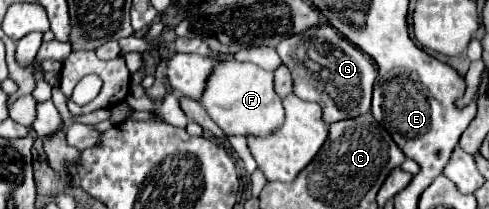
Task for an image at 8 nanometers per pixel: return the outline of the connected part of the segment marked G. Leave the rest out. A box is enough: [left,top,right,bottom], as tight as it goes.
[275,22,379,124]

